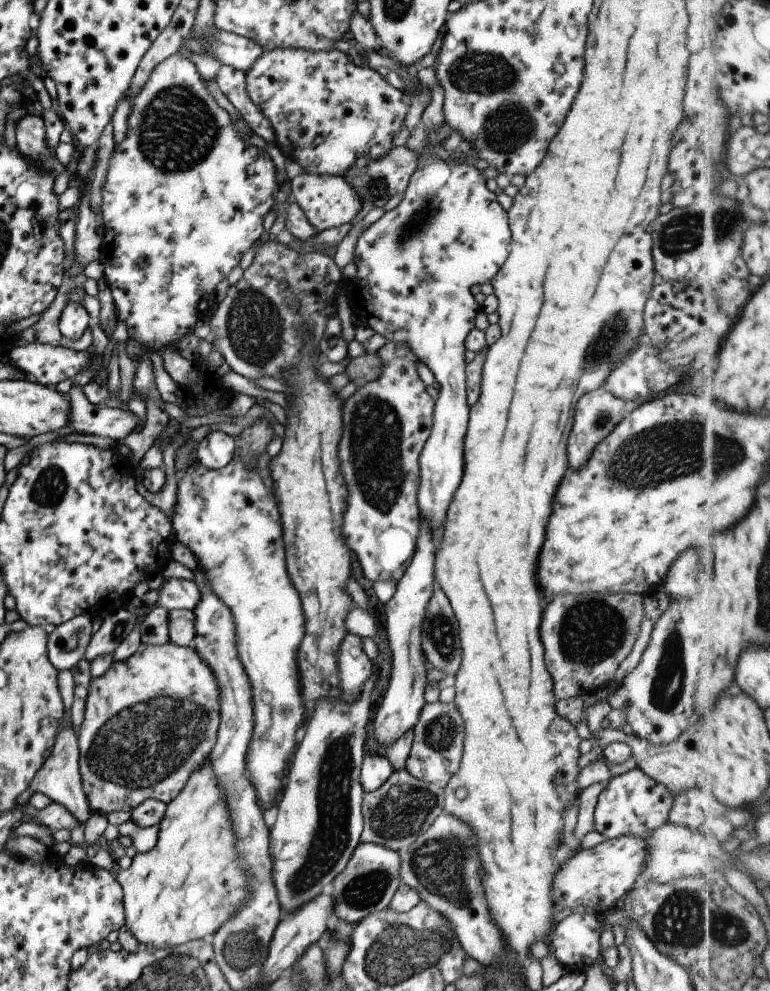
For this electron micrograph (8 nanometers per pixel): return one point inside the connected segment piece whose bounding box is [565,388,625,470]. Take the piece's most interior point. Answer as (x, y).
(596, 413)

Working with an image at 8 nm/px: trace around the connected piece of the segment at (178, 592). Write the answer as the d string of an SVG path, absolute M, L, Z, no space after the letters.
M175 577L167 578L159 586L158 597L155 606L165 610L193 610L197 606L201 594L191 580L181 580Z

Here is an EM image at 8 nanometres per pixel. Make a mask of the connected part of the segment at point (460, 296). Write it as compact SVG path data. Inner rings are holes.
M447 124L441 126L441 130L435 130L435 132L429 131L427 134L427 142L425 142L425 148L416 152L417 154L417 168L415 172L411 174L411 178L403 191L403 198L390 211L385 211L383 215L375 222L371 223L367 228L363 229L360 236L357 238L354 244L354 256L352 261L356 266L355 277L346 284L346 299L353 315L357 316L363 325L371 328L375 334L384 336L387 341L400 342L405 344L407 348L413 353L415 358L418 358L419 362L423 362L425 366L433 374L435 382L439 384L438 396L434 401L432 424L429 431L429 436L421 449L419 455L419 488L417 488L416 504L419 515L431 528L431 533L435 532L446 519L446 512L451 502L451 498L457 486L461 476L463 476L463 440L465 440L465 431L467 430L468 421L468 404L465 396L465 365L463 361L463 354L465 352L465 338L467 334L473 330L474 318L477 311L480 310L480 306L475 302L471 295L471 286L477 286L484 281L490 281L499 267L505 262L507 258L508 246L510 238L509 222L506 211L497 203L495 194L493 191L489 191L485 186L485 178L481 175L481 171L476 170L469 164L469 162L443 162L444 160L435 156L431 152L433 146L439 146L449 136L450 128Z

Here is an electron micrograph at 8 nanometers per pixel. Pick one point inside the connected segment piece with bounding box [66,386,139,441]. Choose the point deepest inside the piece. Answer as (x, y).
(85, 418)

